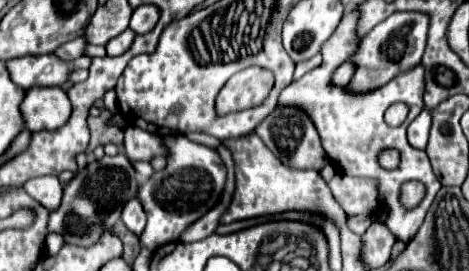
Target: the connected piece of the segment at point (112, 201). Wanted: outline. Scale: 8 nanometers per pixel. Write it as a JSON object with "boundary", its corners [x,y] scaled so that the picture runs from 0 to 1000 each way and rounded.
{"boundary":[[[252,561],[239,583],[222,576],[217,590],[196,590],[183,620],[166,627],[166,642],[136,686],[128,760],[119,775],[107,775],[102,856],[132,863],[145,900],[192,908],[217,871],[222,849],[235,849],[256,812],[264,753],[281,723],[290,723],[290,708],[294,672],[269,568]]]}

